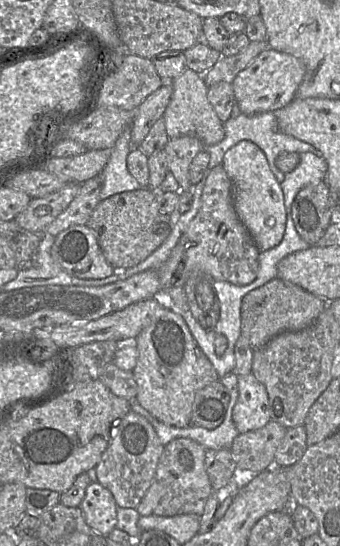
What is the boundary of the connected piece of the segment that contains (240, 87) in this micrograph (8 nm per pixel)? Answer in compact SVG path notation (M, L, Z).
M272 48L262 51L231 82L239 111L252 115L261 112L274 112L286 106L296 98L304 75L304 64L298 58Z

